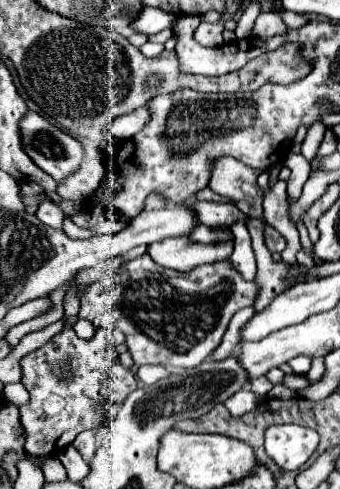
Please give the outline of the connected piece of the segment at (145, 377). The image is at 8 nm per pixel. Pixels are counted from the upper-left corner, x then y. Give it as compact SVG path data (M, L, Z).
M140 367L138 369L138 379L142 385L156 383L158 379L164 379L166 375L170 375L166 367Z

